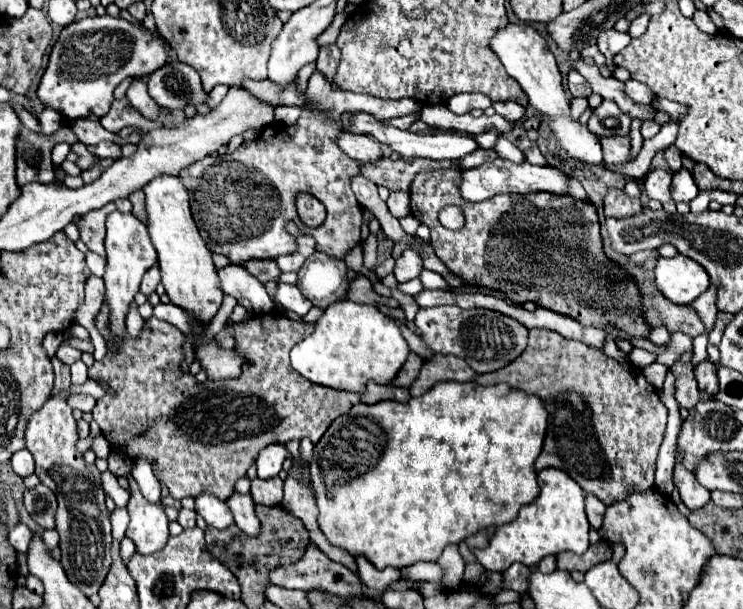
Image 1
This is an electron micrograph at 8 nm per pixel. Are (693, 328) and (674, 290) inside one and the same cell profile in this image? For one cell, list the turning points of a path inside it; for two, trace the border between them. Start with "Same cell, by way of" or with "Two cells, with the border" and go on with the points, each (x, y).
Two cells, with the border (659, 292), (663, 293), (663, 296), (671, 300), (673, 304), (691, 305)

